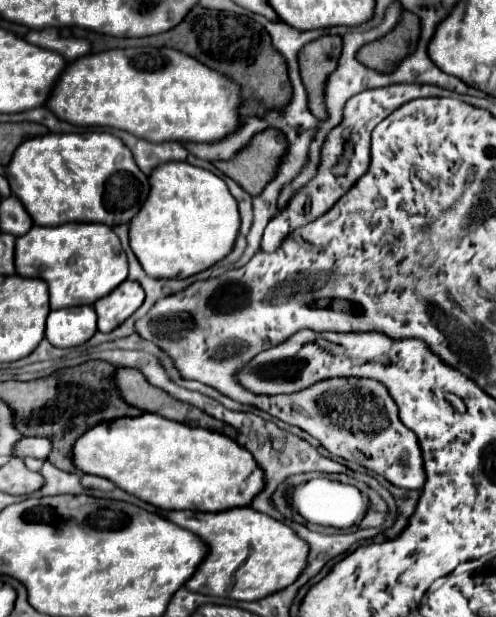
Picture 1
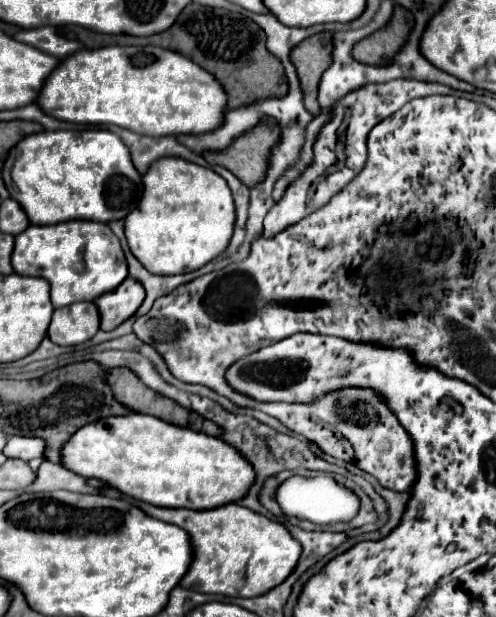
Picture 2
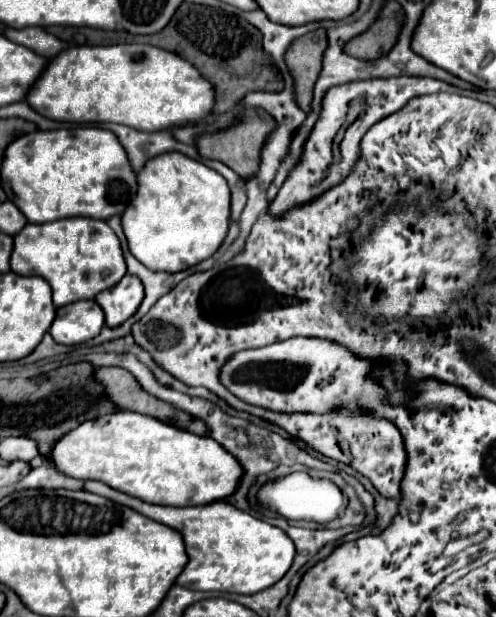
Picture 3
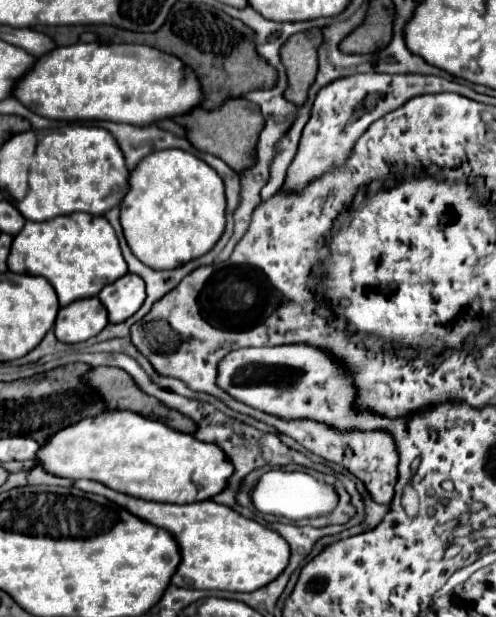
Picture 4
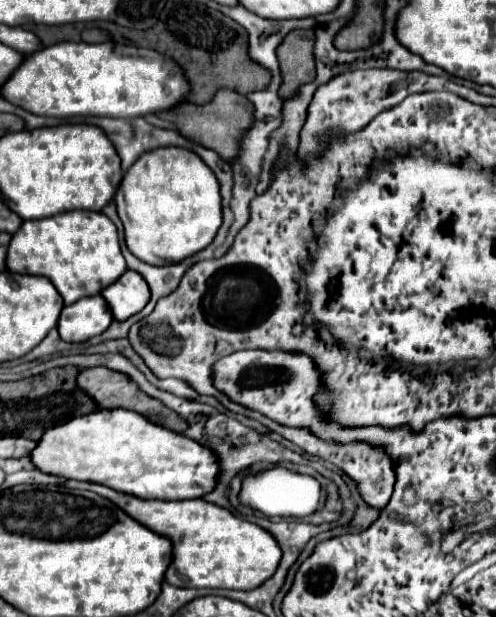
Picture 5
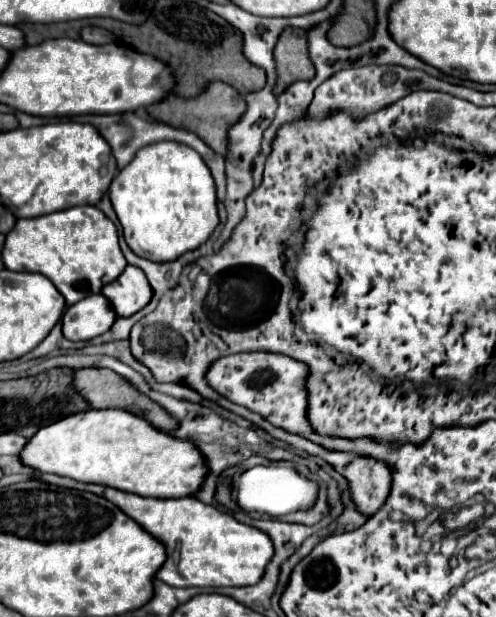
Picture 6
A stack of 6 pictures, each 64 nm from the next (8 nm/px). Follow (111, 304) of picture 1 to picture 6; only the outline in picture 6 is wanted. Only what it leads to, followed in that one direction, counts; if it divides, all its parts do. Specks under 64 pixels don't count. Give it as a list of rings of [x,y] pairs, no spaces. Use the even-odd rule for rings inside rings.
[[[126,266],[126,270],[112,284],[102,288],[102,294],[112,302],[116,316],[126,318],[150,302],[152,288],[148,288],[148,280],[140,268]]]

